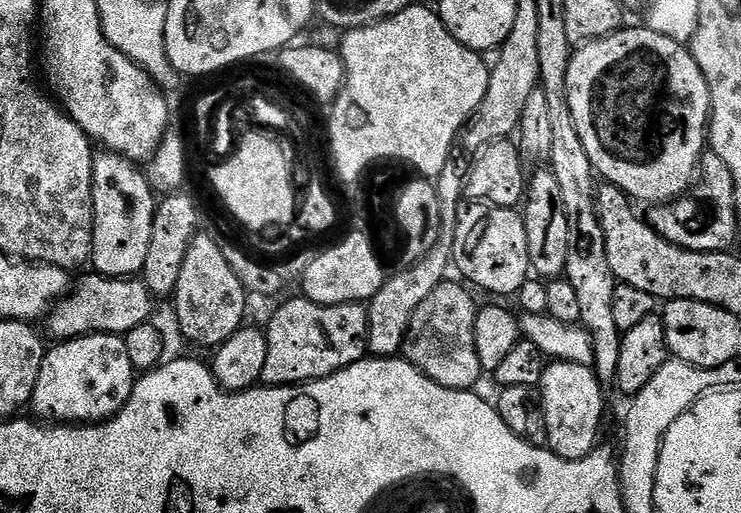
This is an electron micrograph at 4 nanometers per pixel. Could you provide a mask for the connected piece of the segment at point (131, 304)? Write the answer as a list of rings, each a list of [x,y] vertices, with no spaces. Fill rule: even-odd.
[[[91,274],[85,280],[77,279],[69,295],[65,296],[46,317],[47,335],[53,341],[73,340],[79,336],[93,336],[96,332],[127,334],[141,328],[152,317],[152,291],[140,278],[113,278]]]

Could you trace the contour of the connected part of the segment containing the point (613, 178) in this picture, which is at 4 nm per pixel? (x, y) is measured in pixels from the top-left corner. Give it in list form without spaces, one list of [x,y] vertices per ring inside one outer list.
[[[647,26],[628,27],[621,27],[620,31],[612,32],[609,36],[590,40],[586,44],[579,45],[573,51],[570,58],[570,70],[566,70],[566,98],[570,98],[570,114],[574,114],[574,126],[578,130],[578,138],[582,138],[582,146],[586,146],[586,154],[590,154],[593,169],[607,183],[622,189],[633,201],[645,200],[648,206],[659,206],[681,199],[693,187],[700,171],[700,160],[704,157],[706,141],[710,136],[710,121],[712,119],[710,86],[706,82],[698,62],[683,43],[674,41],[673,38],[664,37]]]

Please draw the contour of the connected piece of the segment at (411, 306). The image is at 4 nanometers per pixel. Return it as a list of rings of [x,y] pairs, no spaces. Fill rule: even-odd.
[[[455,166],[445,168],[442,175],[435,177],[436,193],[442,209],[442,222],[440,223],[440,240],[428,253],[415,262],[409,263],[409,268],[396,272],[387,277],[384,285],[367,301],[368,309],[368,351],[376,358],[396,358],[401,355],[404,339],[410,326],[410,318],[414,318],[414,310],[434,294],[439,284],[445,283],[444,276],[450,272],[452,264],[452,247],[456,233],[456,213],[466,196],[466,176],[459,172]]]

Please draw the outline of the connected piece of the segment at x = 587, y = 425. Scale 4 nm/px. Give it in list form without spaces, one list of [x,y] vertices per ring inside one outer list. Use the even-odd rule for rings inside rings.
[[[565,360],[549,363],[538,385],[542,406],[546,410],[548,451],[563,460],[586,458],[598,446],[600,423],[604,420],[602,381],[586,364],[571,364]]]

